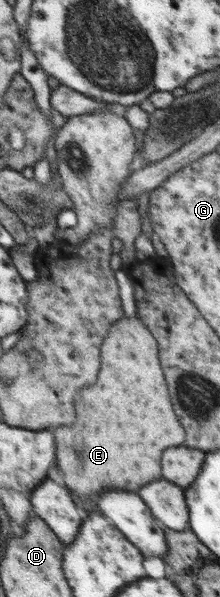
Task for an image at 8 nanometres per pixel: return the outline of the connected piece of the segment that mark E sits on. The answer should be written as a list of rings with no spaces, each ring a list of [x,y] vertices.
[[[136,316],[122,317],[113,323],[101,355],[101,379],[75,397],[77,435],[65,435],[59,426],[53,428],[57,476],[65,487],[83,497],[109,487],[137,491],[139,483],[159,479],[161,451],[181,445],[185,439],[173,415],[167,385],[161,375],[156,340],[144,323]]]

